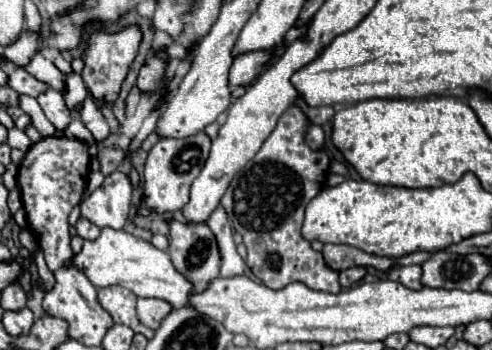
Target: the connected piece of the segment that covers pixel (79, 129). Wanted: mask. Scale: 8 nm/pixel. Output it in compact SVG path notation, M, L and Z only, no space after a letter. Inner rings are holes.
M73 120L73 122L69 124L69 128L65 130L65 136L67 136L67 138L79 138L79 140L95 142L93 134L91 134L91 132L85 128L85 124L83 124L83 122L79 122L79 120Z

